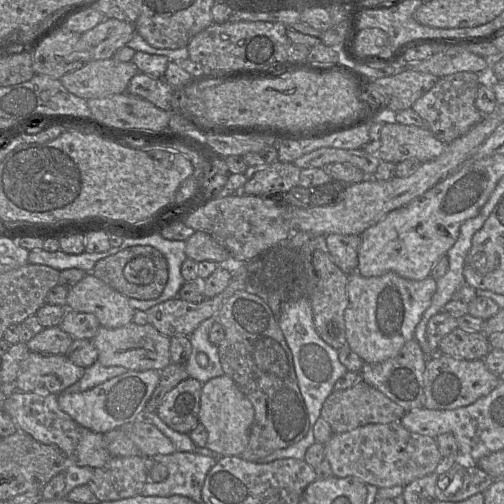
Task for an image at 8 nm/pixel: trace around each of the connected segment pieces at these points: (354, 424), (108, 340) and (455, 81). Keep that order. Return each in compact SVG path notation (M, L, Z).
M360 382L345 390L334 390L324 401L321 417L334 433L343 433L367 424L400 421L406 411L373 386Z
M131 322L120 328L101 326L92 341L98 351L98 361L106 367L123 366L133 371L161 371L171 363L170 338L151 324L138 325Z
M457 72L441 77L412 105L412 109L427 122L429 131L438 140L449 144L483 119L484 115L475 106L477 91L482 82L482 75L473 72Z

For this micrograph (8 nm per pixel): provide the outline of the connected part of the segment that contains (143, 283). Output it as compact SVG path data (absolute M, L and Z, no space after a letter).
M136 245L99 260L92 274L127 298L151 300L163 292L169 269L166 258L159 250L149 245Z

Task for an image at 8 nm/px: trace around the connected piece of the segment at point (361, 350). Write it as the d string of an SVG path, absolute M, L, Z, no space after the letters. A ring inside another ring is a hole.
M357 272L349 274L348 306L344 311L346 344L364 363L379 363L395 356L407 341L414 338L415 328L430 306L436 287L436 279L430 276L416 281L403 278L394 272L372 277L364 277Z

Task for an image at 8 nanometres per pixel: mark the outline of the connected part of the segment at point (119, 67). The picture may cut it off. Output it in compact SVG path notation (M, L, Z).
M109 58L93 60L78 70L64 74L60 78L60 81L70 93L89 100L127 92L130 80L137 73L139 73L139 71L133 61L120 62L114 58Z

